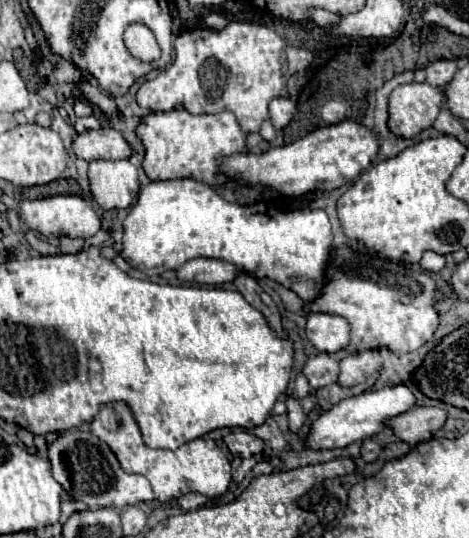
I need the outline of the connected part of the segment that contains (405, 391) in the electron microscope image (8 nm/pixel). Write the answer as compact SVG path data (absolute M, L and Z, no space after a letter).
M394 384L394 386L376 388L376 390L366 390L360 396L344 398L342 402L332 406L332 410L322 412L322 416L312 422L306 442L310 448L316 448L316 450L344 448L352 442L358 442L358 440L364 440L364 438L370 438L370 436L382 432L386 428L386 424L384 424L386 418L400 416L400 414L408 412L414 404L416 404L416 396L412 394L412 390L406 384Z

